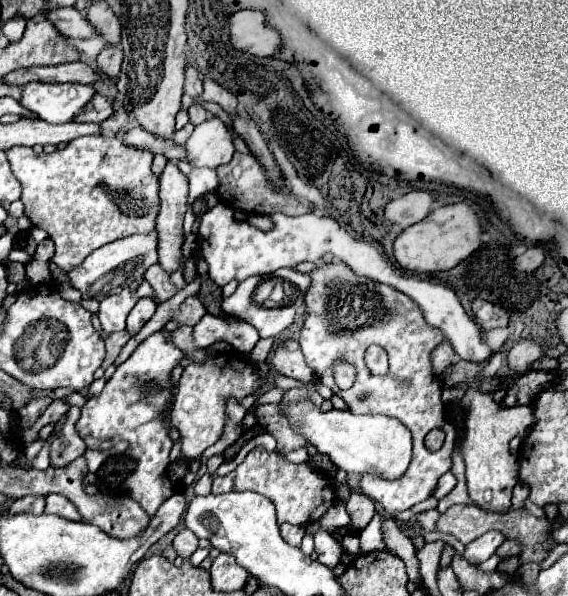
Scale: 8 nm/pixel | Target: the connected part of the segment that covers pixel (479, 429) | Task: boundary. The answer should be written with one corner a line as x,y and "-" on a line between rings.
476,375
474,379
466,381
466,393
464,393
462,401
460,401
460,405
462,405
462,409
464,409
464,441
462,441
462,447
460,447
460,449
462,449
462,455
464,455
464,463
466,463
466,481
468,481
468,493
470,493
470,497
474,499
474,503
476,503
478,507
482,507
482,509
486,509
486,511
498,511
498,513
502,513
502,511
506,511
506,509
510,507
512,487
518,483
518,457
510,452
510,449
508,449
508,443
510,443
512,437
522,435
524,431
530,429
530,425
534,423
534,415
532,415
532,407
508,407
508,409
500,407
500,405
494,401
494,391
486,391
486,393
484,393
484,391
480,389
482,381
484,381
482,375

